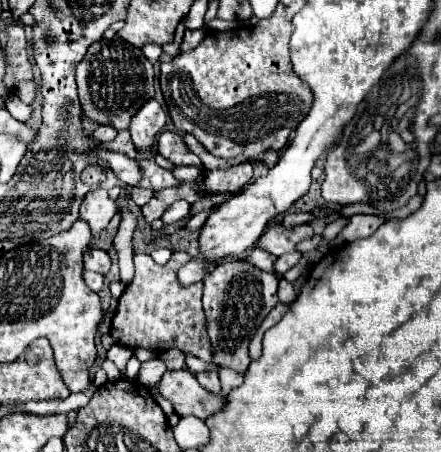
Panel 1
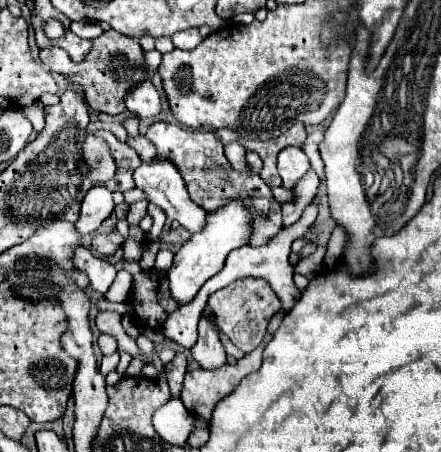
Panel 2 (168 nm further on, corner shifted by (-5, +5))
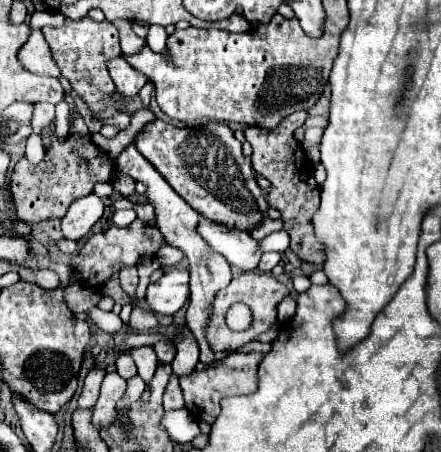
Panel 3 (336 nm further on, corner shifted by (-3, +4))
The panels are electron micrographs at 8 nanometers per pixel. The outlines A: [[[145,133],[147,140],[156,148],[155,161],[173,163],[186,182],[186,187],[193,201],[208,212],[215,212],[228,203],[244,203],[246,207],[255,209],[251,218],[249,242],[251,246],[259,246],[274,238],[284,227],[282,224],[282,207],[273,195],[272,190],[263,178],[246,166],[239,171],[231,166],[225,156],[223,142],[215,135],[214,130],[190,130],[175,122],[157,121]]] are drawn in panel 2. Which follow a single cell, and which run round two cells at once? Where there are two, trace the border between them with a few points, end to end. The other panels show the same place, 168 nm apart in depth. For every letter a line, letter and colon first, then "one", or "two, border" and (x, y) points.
A: one

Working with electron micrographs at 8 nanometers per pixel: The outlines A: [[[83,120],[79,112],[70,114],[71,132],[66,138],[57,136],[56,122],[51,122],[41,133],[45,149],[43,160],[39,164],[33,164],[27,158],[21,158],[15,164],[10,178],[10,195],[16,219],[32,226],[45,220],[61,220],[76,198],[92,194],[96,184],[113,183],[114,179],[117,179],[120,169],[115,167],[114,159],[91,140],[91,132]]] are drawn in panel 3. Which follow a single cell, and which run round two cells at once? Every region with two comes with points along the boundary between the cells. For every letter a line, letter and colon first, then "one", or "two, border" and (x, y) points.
A: one

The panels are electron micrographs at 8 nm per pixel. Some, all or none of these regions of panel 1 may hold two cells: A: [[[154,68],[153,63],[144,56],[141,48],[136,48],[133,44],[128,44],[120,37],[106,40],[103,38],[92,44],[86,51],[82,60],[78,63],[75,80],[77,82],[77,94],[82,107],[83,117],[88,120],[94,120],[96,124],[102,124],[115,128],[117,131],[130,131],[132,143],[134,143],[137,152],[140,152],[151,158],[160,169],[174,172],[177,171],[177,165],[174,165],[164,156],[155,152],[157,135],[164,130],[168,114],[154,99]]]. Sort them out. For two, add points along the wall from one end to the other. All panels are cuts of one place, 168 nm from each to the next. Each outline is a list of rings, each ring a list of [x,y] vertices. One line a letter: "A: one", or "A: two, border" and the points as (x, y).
A: two, border (153, 99), (150, 99), (133, 116), (129, 122), (129, 130)

